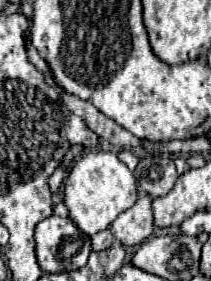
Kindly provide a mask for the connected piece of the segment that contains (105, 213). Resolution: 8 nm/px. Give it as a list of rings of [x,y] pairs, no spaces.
[[[95,151],[81,157],[65,185],[63,185],[63,203],[69,209],[69,219],[77,225],[77,229],[85,235],[95,235],[97,231],[107,229],[119,213],[131,209],[137,201],[137,183],[133,173],[127,169],[125,163],[117,159],[115,153],[109,151]]]

